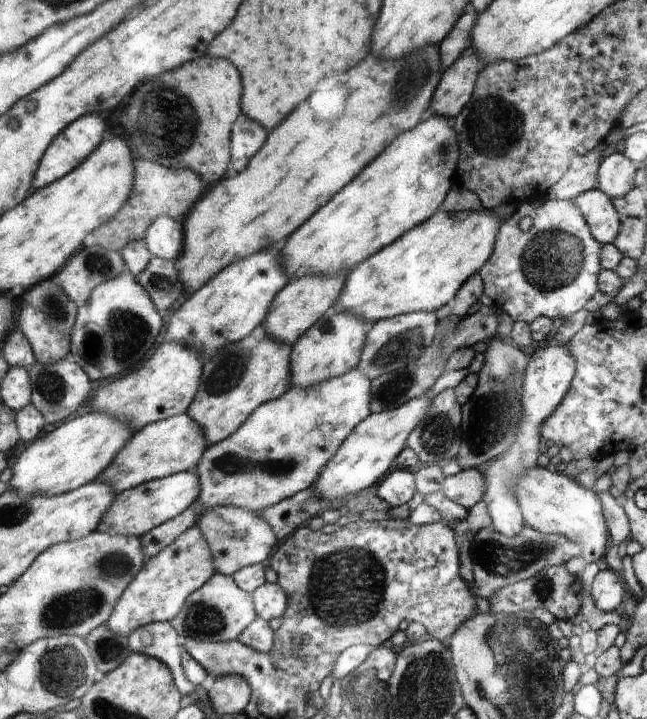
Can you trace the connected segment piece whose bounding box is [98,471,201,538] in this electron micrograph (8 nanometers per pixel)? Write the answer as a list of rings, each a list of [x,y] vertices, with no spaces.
[[[183,471],[176,475],[169,475],[155,479],[129,490],[116,493],[116,502],[100,522],[99,529],[102,533],[134,535],[141,538],[144,534],[151,533],[165,521],[179,516],[198,499],[201,482],[198,474],[192,471]]]

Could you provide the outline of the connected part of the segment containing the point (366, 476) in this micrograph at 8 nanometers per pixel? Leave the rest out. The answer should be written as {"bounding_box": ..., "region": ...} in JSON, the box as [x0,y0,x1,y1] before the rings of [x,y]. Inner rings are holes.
{"bounding_box":[312,395,432,499],"region":[[[423,395],[393,410],[371,413],[344,440],[338,453],[324,466],[324,471],[312,487],[316,488],[319,495],[326,499],[344,499],[356,492],[364,491],[364,488],[368,486],[374,486],[380,480],[380,476],[388,474],[390,464],[393,464],[403,453],[410,432],[428,413],[431,402],[432,398]]]}

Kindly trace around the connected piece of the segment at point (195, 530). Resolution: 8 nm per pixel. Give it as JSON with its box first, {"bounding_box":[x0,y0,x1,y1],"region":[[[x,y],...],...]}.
{"bounding_box":[105,525,216,637],"region":[[[195,525],[187,529],[172,545],[160,550],[119,599],[111,618],[105,623],[114,633],[128,637],[135,629],[152,622],[175,620],[182,607],[196,590],[207,585],[216,574],[213,552],[202,531]]]}

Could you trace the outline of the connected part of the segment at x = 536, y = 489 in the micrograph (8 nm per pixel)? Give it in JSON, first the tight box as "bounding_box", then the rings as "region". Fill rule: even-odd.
{"bounding_box":[513,466,608,562],"region":[[[538,466],[525,471],[513,489],[527,526],[540,533],[566,538],[580,548],[584,562],[596,562],[604,556],[608,528],[602,516],[602,504],[590,489],[584,490],[574,480]]]}

